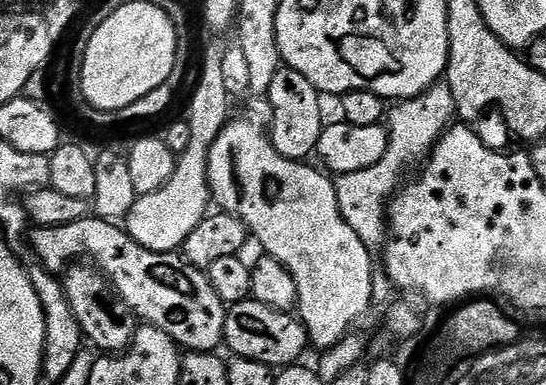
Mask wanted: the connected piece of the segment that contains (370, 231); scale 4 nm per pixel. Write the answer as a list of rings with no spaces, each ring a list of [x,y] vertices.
[[[444,83],[434,85],[428,91],[421,93],[419,97],[410,97],[406,101],[397,102],[389,110],[388,151],[384,159],[376,163],[376,167],[337,174],[334,186],[342,218],[348,223],[348,227],[352,227],[352,231],[356,231],[356,235],[360,235],[363,243],[377,247],[385,242],[388,236],[388,202],[403,180],[402,172],[409,165],[416,164],[417,166],[425,162],[443,133],[455,124],[455,121],[456,99],[452,99],[452,91]]]

